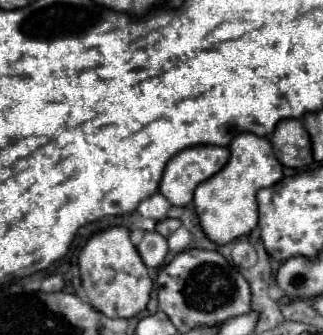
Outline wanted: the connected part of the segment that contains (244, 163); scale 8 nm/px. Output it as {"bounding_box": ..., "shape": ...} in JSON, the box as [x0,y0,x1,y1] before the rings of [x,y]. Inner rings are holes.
{"bounding_box":[194,133,282,245],"shape":[[[240,133],[230,143],[230,161],[222,171],[218,171],[208,181],[200,183],[194,191],[194,207],[200,219],[204,235],[216,245],[232,243],[240,239],[258,225],[258,205],[256,191],[270,187],[282,179],[282,165],[274,157],[272,145],[268,139],[254,133]]]}

